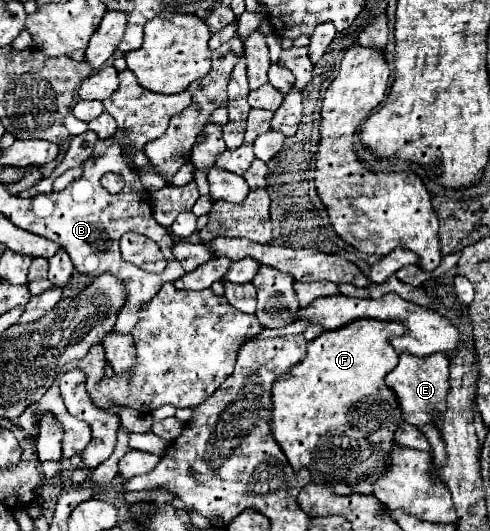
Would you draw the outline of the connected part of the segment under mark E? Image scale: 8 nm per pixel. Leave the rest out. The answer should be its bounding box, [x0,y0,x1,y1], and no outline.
[386,353,450,467]

